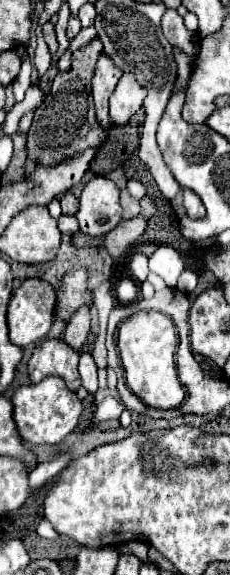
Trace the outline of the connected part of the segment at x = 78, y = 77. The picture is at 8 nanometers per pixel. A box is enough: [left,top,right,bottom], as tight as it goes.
[25,37,107,165]

